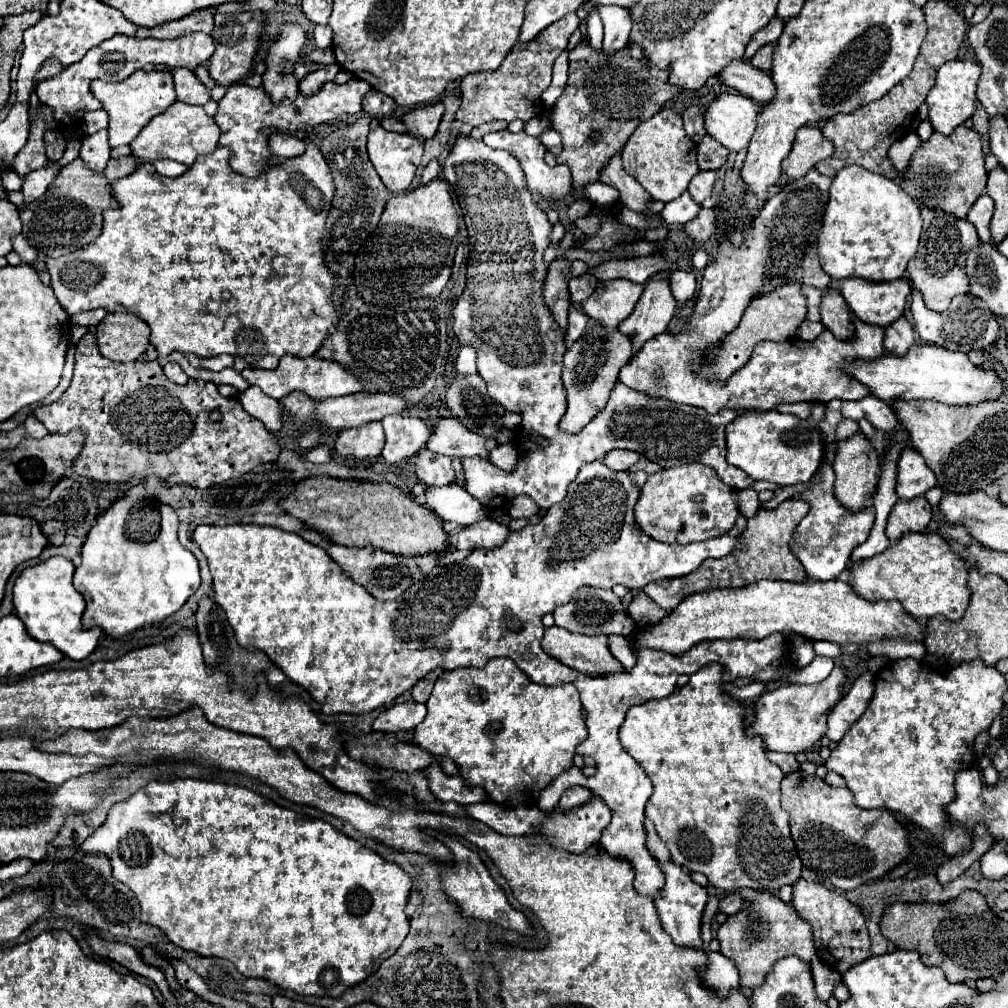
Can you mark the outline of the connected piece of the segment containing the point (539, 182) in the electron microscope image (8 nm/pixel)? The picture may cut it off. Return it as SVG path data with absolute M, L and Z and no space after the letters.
M507 129L503 131L495 131L495 133L489 133L483 137L483 141L489 145L489 147L495 147L495 149L505 149L509 151L511 155L517 157L517 161L521 163L523 171L525 171L525 179L527 179L527 189L531 193L539 193L541 197L545 199L563 199L565 195L569 195L571 191L571 171L567 165L557 165L557 167L549 167L545 163L545 147L543 143L537 139L537 137L531 137L527 135L525 131L521 133L509 133Z

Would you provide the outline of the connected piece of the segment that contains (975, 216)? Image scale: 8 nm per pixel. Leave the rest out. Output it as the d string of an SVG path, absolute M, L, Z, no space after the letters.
M981 195L975 205L969 209L967 219L975 225L979 239L983 243L991 243L991 233L989 233L989 225L991 225L991 217L993 217L993 199L989 195Z

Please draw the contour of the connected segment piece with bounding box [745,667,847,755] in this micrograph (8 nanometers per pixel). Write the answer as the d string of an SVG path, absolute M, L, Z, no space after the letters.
M835 667L831 675L815 685L785 683L773 691L765 691L755 703L755 721L747 727L747 735L759 735L769 751L783 753L805 753L809 751L827 731L827 713L841 701L845 687L845 671Z

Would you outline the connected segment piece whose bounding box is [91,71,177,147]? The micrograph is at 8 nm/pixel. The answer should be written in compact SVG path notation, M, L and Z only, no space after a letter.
M137 71L121 83L93 81L91 91L103 103L103 109L109 113L109 145L111 147L129 145L155 115L163 113L167 107L171 107L177 101L173 77L169 71L149 71L149 73Z

